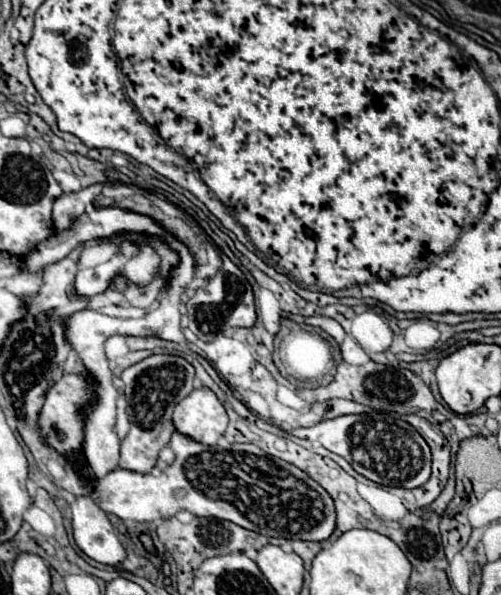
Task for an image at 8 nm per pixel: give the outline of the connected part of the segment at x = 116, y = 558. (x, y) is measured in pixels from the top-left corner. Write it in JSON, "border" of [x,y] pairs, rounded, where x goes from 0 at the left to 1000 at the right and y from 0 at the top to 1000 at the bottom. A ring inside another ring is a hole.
{"border":[[[156,835],[140,852],[152,916],[196,946],[240,950],[251,939],[251,923],[212,862],[180,835]]]}

